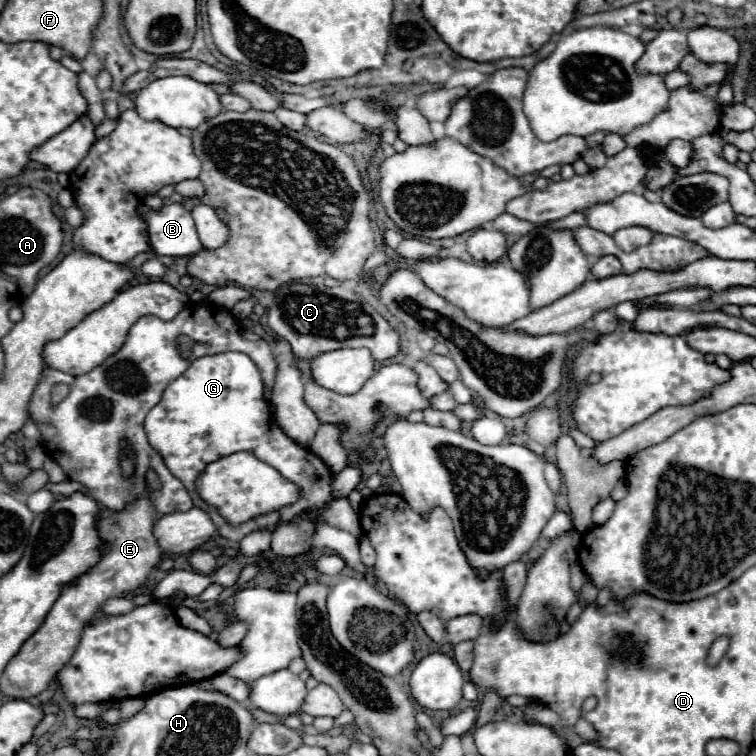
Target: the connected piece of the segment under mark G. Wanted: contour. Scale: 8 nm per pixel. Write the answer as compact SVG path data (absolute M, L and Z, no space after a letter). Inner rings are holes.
M220 353L196 359L176 381L168 385L160 403L146 415L144 429L150 445L160 453L166 467L176 475L188 489L192 501L202 511L208 511L210 519L216 523L218 535L228 541L240 541L256 529L276 531L280 525L290 523L306 513L312 523L328 523L330 527L352 533L362 541L364 533L360 529L358 513L352 509L348 497L332 497L332 471L328 465L314 455L308 447L298 445L290 439L274 419L272 405L264 399L264 381L260 369L244 353ZM248 451L260 461L266 461L278 469L286 479L294 481L302 489L302 499L294 505L276 511L274 515L256 517L238 527L230 527L214 507L206 505L194 491L194 481L204 467L220 457Z

